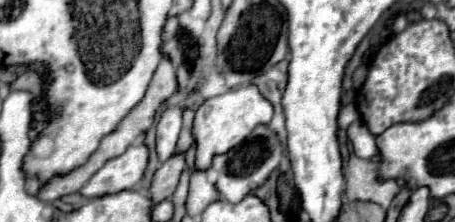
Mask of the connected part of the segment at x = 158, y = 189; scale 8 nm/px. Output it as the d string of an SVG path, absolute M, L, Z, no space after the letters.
M177 154L173 156L171 160L167 160L155 174L153 174L153 180L151 180L151 202L153 206L171 198L171 194L175 192L175 186L179 182L179 176L181 172L185 170L185 160L183 160L183 154Z

